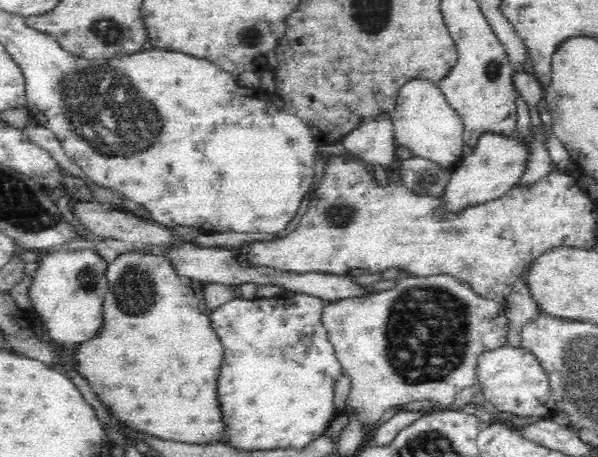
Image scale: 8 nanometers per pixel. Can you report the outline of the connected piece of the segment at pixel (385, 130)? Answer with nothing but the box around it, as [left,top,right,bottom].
[341,113,398,168]

